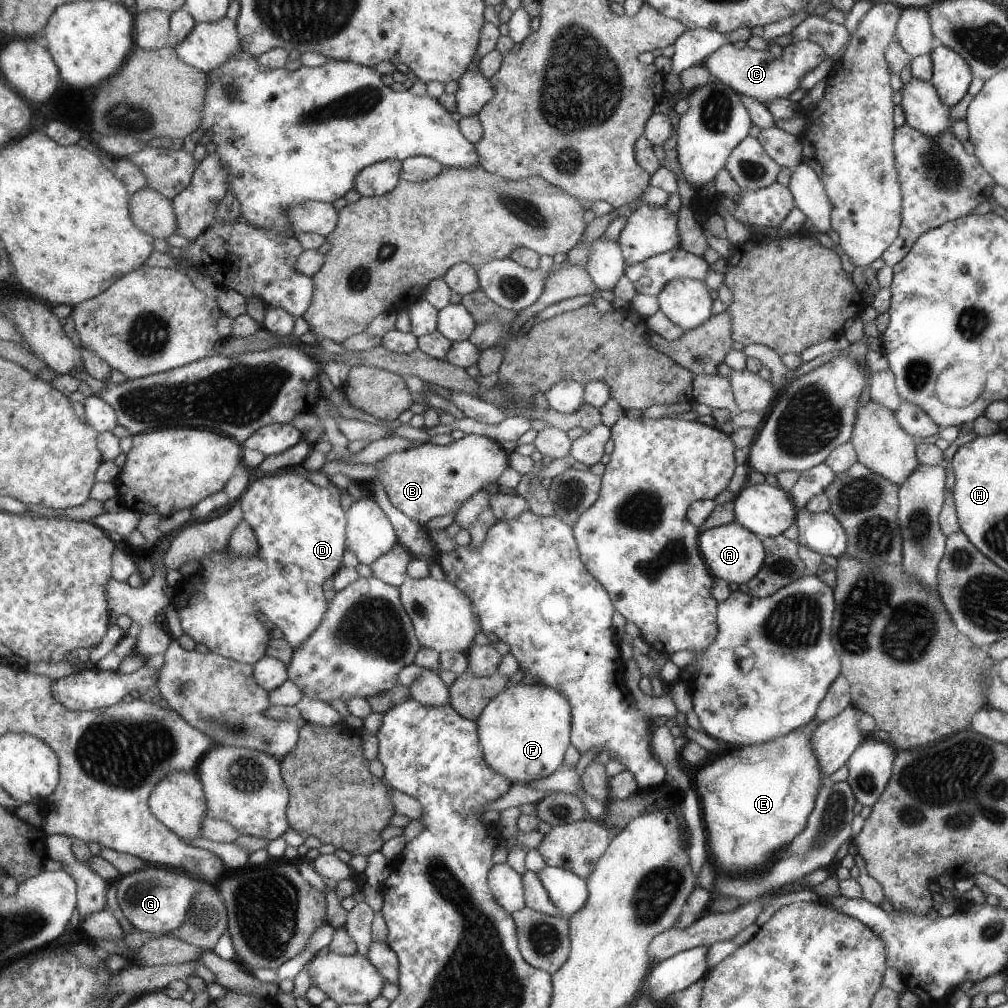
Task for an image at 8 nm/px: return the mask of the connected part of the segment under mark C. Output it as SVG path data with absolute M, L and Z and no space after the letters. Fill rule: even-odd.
M808 40L790 43L782 48L781 58L773 58L767 49L757 51L747 45L739 49L727 42L708 54L700 64L708 70L710 76L720 80L725 86L730 86L738 94L761 101L766 106L766 102L786 98L798 88L801 74L815 68L826 57L821 46Z

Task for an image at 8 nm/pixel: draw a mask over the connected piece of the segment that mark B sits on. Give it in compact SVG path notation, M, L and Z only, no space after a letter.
M469 433L448 445L423 443L410 450L388 454L375 466L391 502L423 525L437 516L455 516L475 492L499 480L510 466L509 457L509 452L496 440Z

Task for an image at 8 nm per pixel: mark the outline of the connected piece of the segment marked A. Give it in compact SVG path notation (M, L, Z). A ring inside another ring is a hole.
M735 521L701 529L699 534L700 554L704 555L705 562L708 563L709 570L713 576L724 580L726 583L734 582L741 584L751 580L759 568L763 566L763 546L759 536L748 531L745 527L735 524Z

